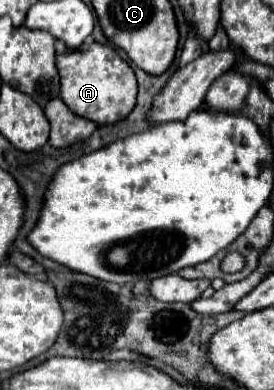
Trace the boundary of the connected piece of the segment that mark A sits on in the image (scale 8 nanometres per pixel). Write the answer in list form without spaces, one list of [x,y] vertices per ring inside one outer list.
[[[90,41],[80,49],[60,53],[56,67],[60,73],[60,97],[76,115],[92,119],[98,125],[108,125],[126,119],[134,109],[138,93],[136,75],[112,47]]]

